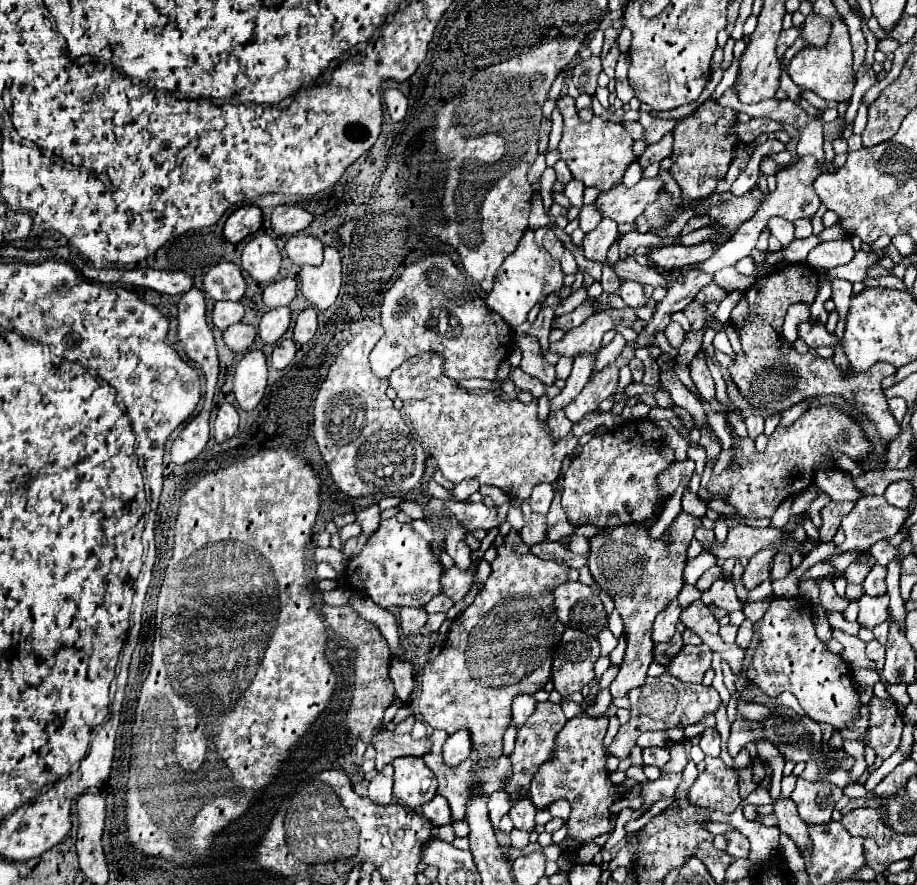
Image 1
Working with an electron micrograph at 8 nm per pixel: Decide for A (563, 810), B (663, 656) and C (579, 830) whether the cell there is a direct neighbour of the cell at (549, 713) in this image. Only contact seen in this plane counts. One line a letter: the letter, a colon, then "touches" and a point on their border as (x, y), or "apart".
A: apart
B: apart
C: touches (549, 760)

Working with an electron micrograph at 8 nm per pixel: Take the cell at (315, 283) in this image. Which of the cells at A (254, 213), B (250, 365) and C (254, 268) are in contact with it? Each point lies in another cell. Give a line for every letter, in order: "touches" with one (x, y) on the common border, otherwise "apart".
A: apart
B: apart
C: apart

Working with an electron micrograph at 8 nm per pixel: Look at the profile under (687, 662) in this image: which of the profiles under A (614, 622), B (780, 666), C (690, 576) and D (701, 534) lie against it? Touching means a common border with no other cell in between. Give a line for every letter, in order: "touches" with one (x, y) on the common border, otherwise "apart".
A: apart
B: apart
C: apart
D: apart

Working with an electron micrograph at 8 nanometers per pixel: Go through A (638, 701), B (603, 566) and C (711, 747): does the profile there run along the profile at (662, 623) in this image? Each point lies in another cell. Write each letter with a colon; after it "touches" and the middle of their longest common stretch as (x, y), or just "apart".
A: apart
B: touches (655, 618)
C: apart

